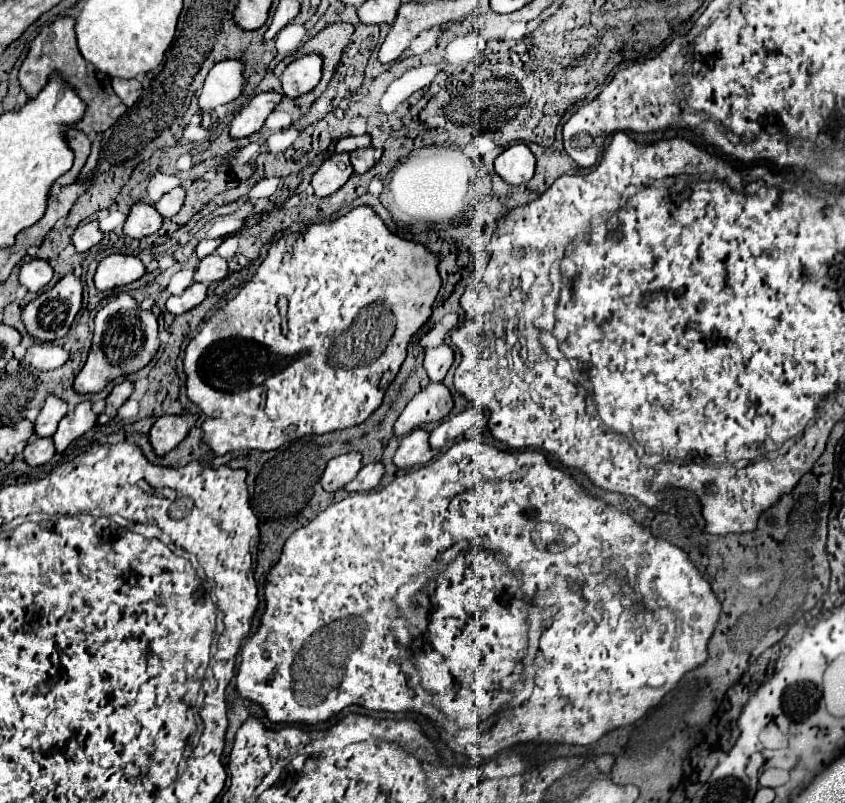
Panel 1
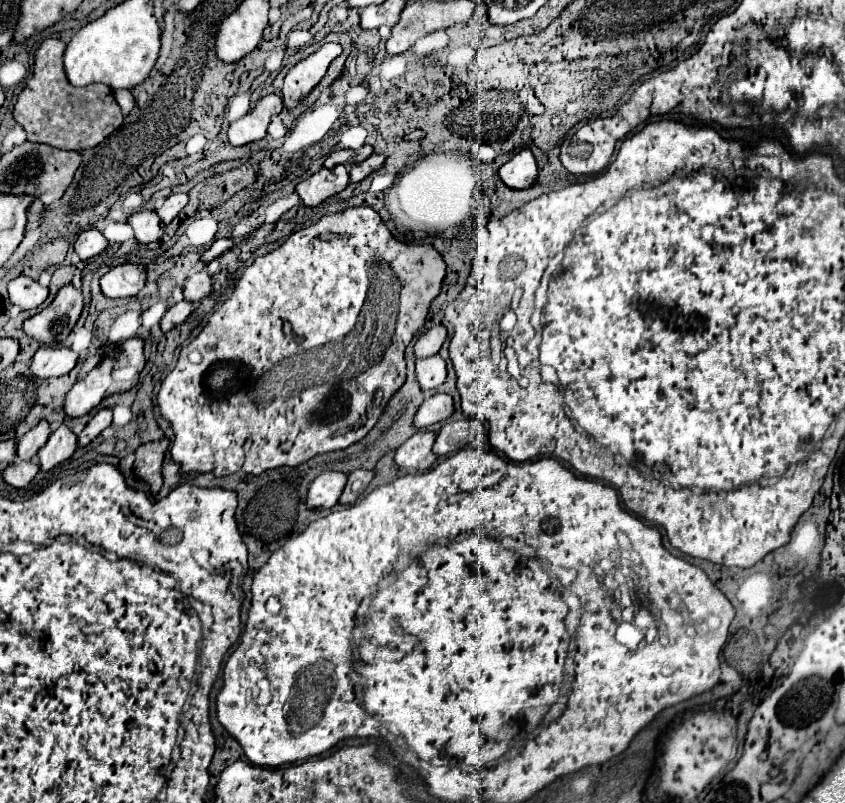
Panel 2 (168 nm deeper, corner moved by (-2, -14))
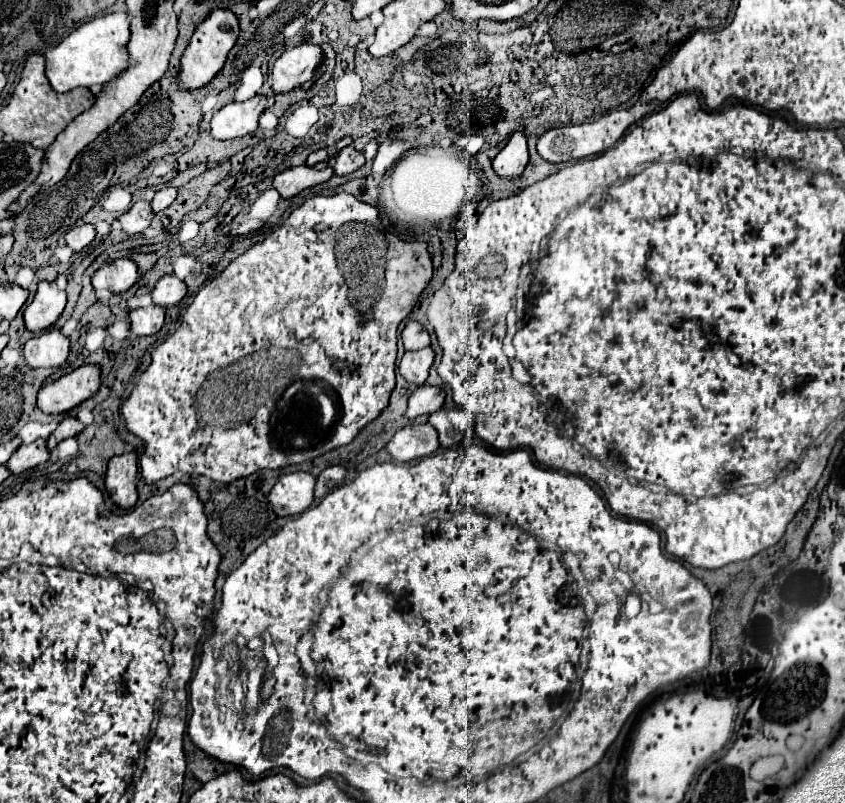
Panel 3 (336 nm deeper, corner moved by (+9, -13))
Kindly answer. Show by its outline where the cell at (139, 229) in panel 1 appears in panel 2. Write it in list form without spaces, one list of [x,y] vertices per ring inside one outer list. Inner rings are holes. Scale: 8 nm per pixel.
[[[142,210],[142,212],[132,214],[128,218],[128,224],[134,228],[136,240],[140,244],[156,242],[164,234],[164,222],[158,218],[158,214],[154,210]]]

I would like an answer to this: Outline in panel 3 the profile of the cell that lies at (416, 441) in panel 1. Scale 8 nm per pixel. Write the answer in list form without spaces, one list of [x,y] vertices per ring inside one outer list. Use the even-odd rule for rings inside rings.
[[[429,423],[403,427],[387,443],[387,451],[399,463],[411,463],[415,459],[435,453],[437,449],[439,449],[437,431]]]

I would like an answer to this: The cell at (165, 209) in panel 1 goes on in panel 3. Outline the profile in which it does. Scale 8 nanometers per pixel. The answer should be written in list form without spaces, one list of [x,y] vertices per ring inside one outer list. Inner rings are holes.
[[[165,187],[165,189],[157,191],[157,193],[155,193],[155,197],[153,197],[153,201],[151,201],[153,211],[157,213],[157,211],[167,209],[167,207],[175,201],[175,197],[177,197],[177,189],[175,189],[175,187]]]

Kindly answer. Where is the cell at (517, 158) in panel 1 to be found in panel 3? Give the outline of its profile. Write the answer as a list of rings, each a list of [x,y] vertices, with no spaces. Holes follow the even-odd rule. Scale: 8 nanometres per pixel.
[[[513,133],[505,149],[493,159],[493,169],[499,177],[503,179],[515,179],[519,177],[529,161],[529,151],[527,151],[527,139],[523,133]]]

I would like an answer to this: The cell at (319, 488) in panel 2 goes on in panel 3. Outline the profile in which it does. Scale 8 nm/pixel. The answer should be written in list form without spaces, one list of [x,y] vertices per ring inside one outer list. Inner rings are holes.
[[[309,471],[281,475],[269,493],[271,509],[281,517],[307,511],[313,503],[313,483],[317,483],[317,477]]]

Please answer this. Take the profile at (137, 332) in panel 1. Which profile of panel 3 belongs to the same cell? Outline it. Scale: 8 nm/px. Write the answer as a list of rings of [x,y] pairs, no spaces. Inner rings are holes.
[[[81,365],[79,369],[63,375],[61,379],[43,385],[37,405],[43,413],[61,415],[93,397],[101,387],[101,367]]]

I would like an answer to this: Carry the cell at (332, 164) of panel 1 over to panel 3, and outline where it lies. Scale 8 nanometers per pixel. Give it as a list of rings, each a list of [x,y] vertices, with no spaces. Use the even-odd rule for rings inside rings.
[[[317,163],[315,167],[301,165],[301,167],[285,169],[283,173],[275,175],[273,187],[281,193],[283,199],[291,199],[297,193],[301,193],[303,189],[325,183],[331,177],[333,177],[333,167],[329,163]]]

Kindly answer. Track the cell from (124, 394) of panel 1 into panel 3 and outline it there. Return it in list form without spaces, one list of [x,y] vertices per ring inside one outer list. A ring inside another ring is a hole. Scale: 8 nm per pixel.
[[[67,417],[65,421],[61,421],[61,423],[59,423],[59,427],[57,427],[57,429],[53,431],[53,435],[49,437],[49,441],[47,441],[49,451],[51,451],[51,449],[55,449],[63,439],[79,435],[83,429],[85,429],[85,425],[83,425],[77,417]]]

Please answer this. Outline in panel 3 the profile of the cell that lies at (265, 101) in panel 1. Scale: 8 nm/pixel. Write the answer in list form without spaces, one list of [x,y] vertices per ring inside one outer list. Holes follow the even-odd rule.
[[[255,95],[249,101],[233,101],[219,109],[211,119],[211,135],[215,139],[237,139],[257,129],[259,115],[275,103],[273,97]]]

